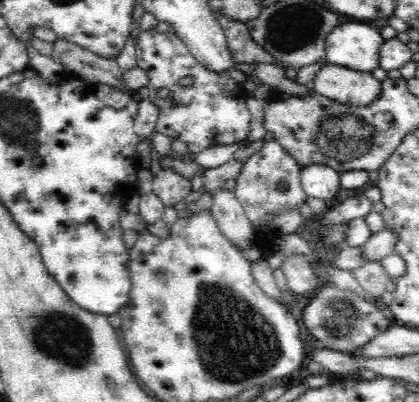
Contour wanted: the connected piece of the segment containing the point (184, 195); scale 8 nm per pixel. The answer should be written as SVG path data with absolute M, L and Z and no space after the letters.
M161 170L152 181L152 192L165 207L176 208L178 204L194 197L192 182L172 170Z

